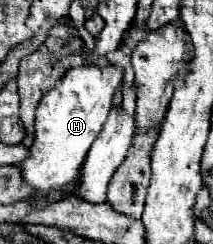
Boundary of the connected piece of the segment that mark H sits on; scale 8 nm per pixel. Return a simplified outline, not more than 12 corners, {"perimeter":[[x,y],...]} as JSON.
{"perimeter":[[75,67],[39,101],[19,165],[43,209],[69,195],[123,69]]}

